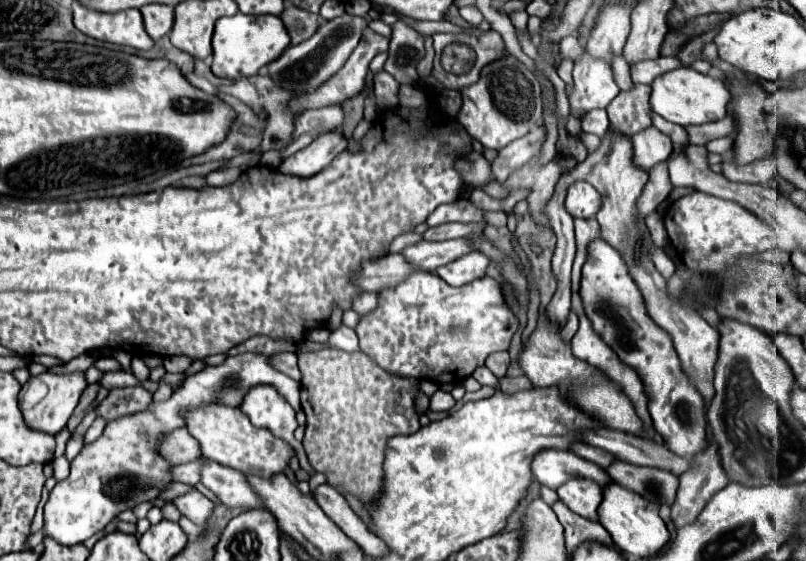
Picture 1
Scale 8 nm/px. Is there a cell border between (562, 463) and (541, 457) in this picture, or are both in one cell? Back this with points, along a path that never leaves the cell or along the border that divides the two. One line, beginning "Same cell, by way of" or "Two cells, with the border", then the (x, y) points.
Same cell, by way of (553, 458)

